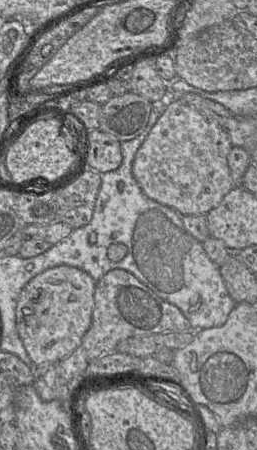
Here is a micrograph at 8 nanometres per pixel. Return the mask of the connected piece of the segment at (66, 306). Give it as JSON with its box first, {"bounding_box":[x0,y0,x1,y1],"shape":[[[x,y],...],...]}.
{"bounding_box":[16,265,95,365],"shape":[[[58,265],[36,275],[23,287],[16,306],[16,328],[34,365],[56,364],[80,345],[91,325],[95,286],[87,272]]]}

